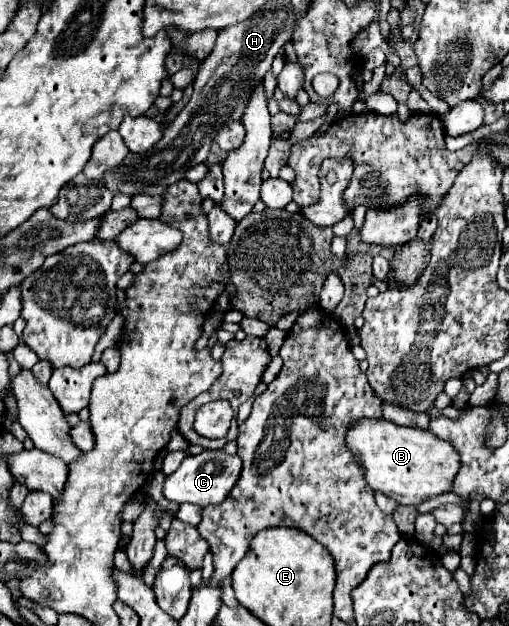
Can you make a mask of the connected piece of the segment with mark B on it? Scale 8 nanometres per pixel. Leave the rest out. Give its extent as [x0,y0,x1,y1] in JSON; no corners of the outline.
[348,418,460,506]

